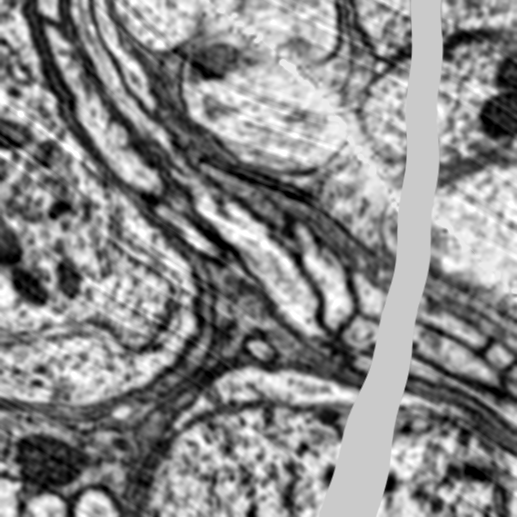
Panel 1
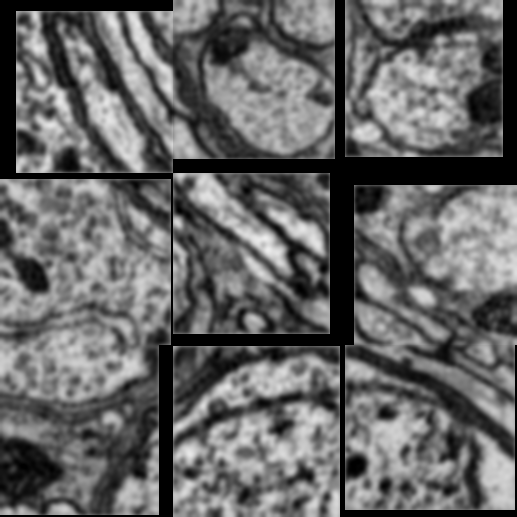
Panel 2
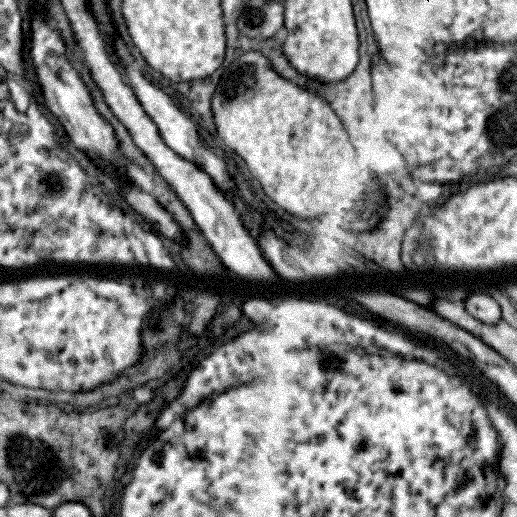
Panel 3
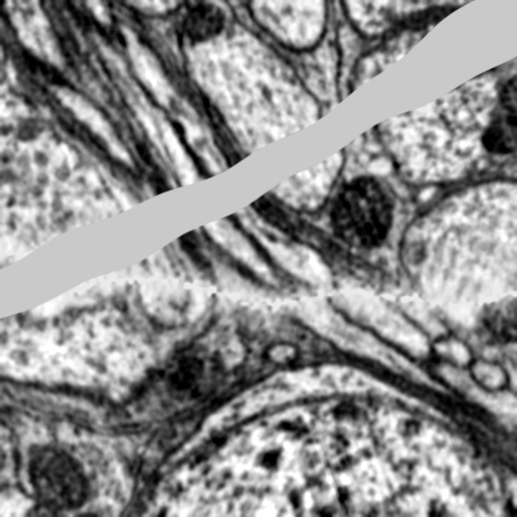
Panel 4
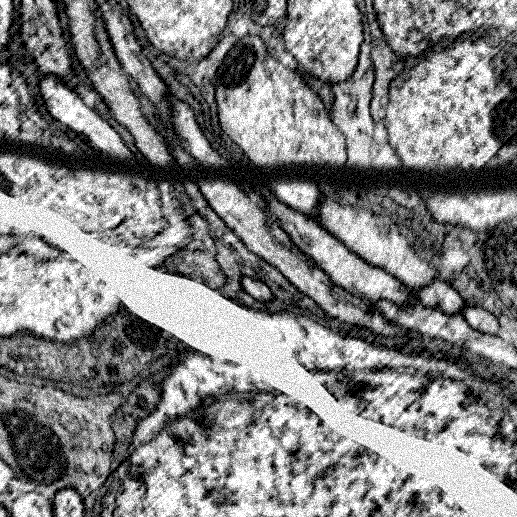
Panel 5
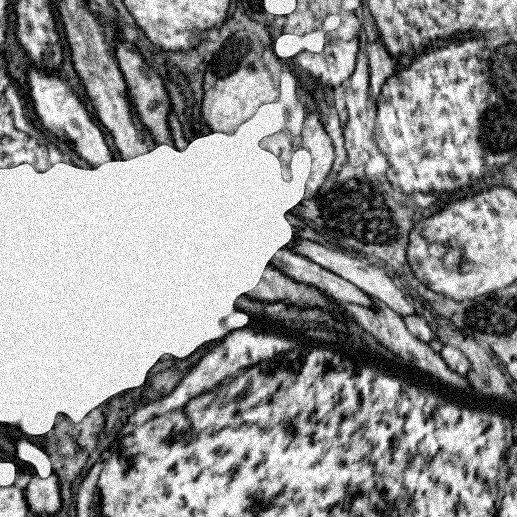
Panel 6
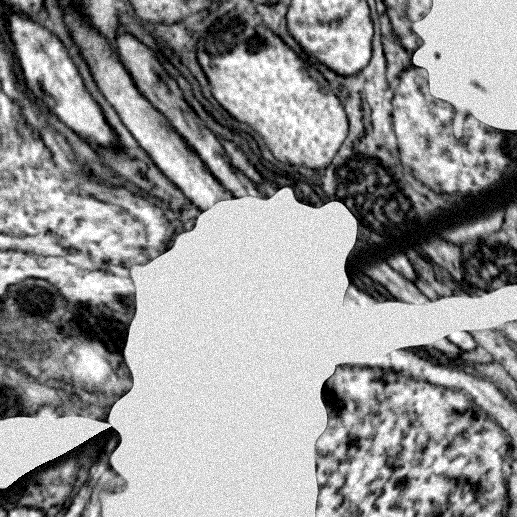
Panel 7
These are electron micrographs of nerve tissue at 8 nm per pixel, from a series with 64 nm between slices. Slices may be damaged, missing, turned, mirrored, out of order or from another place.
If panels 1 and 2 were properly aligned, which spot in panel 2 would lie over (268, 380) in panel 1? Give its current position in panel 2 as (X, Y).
(280, 376)

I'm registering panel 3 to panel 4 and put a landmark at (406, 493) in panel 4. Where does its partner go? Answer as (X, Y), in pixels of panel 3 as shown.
(400, 447)

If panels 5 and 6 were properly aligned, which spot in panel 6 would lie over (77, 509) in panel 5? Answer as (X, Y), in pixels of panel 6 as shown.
(60, 498)

